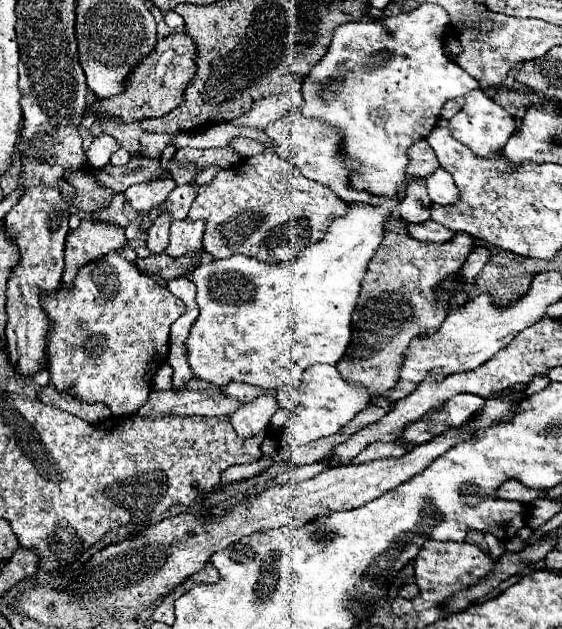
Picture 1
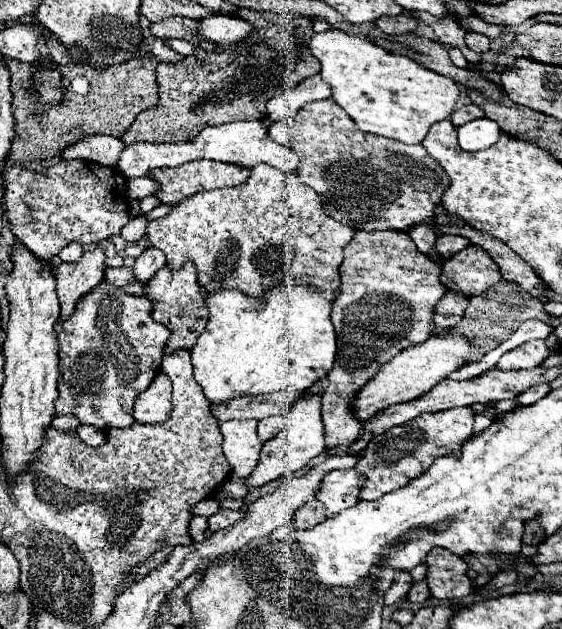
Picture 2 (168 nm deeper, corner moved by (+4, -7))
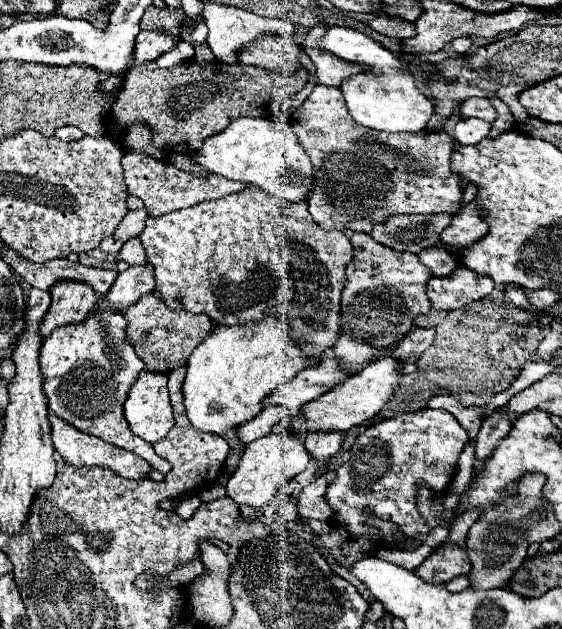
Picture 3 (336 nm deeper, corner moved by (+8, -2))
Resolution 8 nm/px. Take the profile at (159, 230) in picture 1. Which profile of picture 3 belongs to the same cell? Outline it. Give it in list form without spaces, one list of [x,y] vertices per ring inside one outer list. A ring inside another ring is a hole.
[[[131,266],[125,272],[119,272],[113,286],[107,294],[101,296],[101,302],[97,308],[101,310],[117,310],[125,312],[131,308],[143,294],[151,292],[155,288],[155,278],[149,266]]]

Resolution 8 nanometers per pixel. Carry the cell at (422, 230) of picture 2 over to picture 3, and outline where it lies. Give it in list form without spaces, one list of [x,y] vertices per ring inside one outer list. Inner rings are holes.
[[[439,246],[427,248],[427,252],[421,252],[419,258],[423,260],[425,266],[431,268],[433,276],[439,276],[439,278],[449,278],[453,274],[453,270],[457,268],[455,256],[451,256],[449,250],[443,250]]]

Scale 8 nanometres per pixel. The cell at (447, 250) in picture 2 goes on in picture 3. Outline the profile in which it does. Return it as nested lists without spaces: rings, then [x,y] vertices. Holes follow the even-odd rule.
[[[471,200],[453,216],[453,222],[449,228],[441,232],[441,244],[449,248],[465,248],[471,242],[483,238],[489,232],[487,222],[481,218],[483,212],[479,210],[479,202]]]

